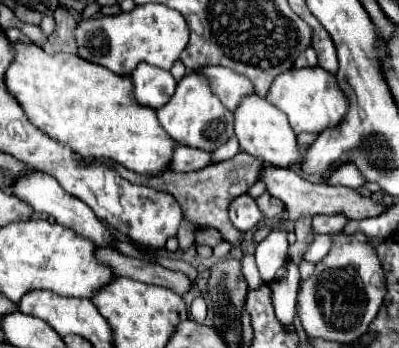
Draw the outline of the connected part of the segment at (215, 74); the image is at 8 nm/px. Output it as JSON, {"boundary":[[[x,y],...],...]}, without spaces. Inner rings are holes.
{"boundary":[[[208,65],[204,69],[200,69],[200,73],[204,73],[210,81],[212,91],[218,95],[218,99],[230,109],[236,111],[236,107],[240,105],[240,101],[248,95],[254,95],[254,85],[248,77],[238,75],[226,67],[216,67],[216,65]]]}

